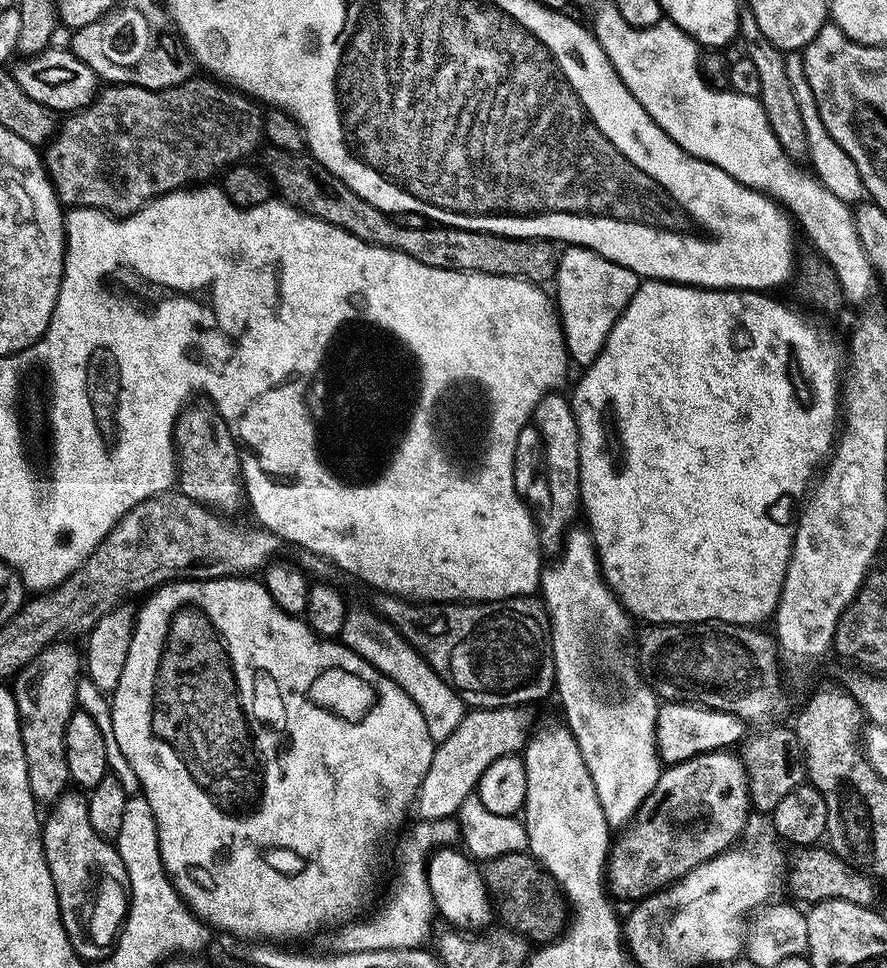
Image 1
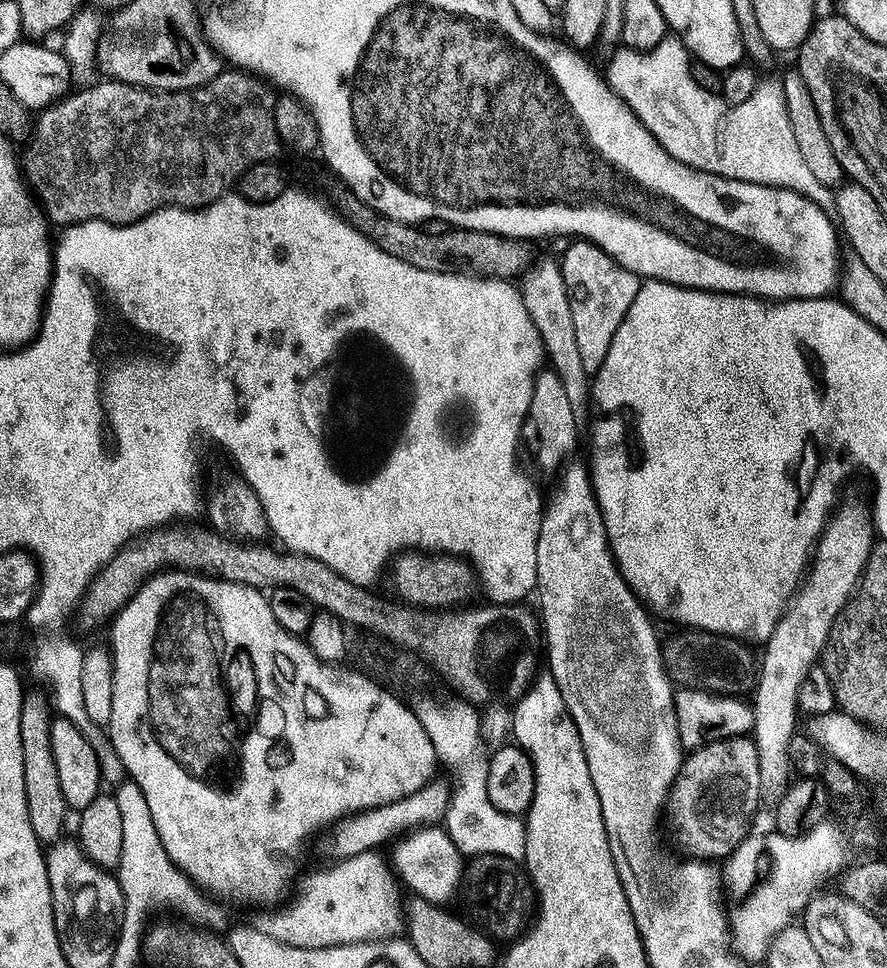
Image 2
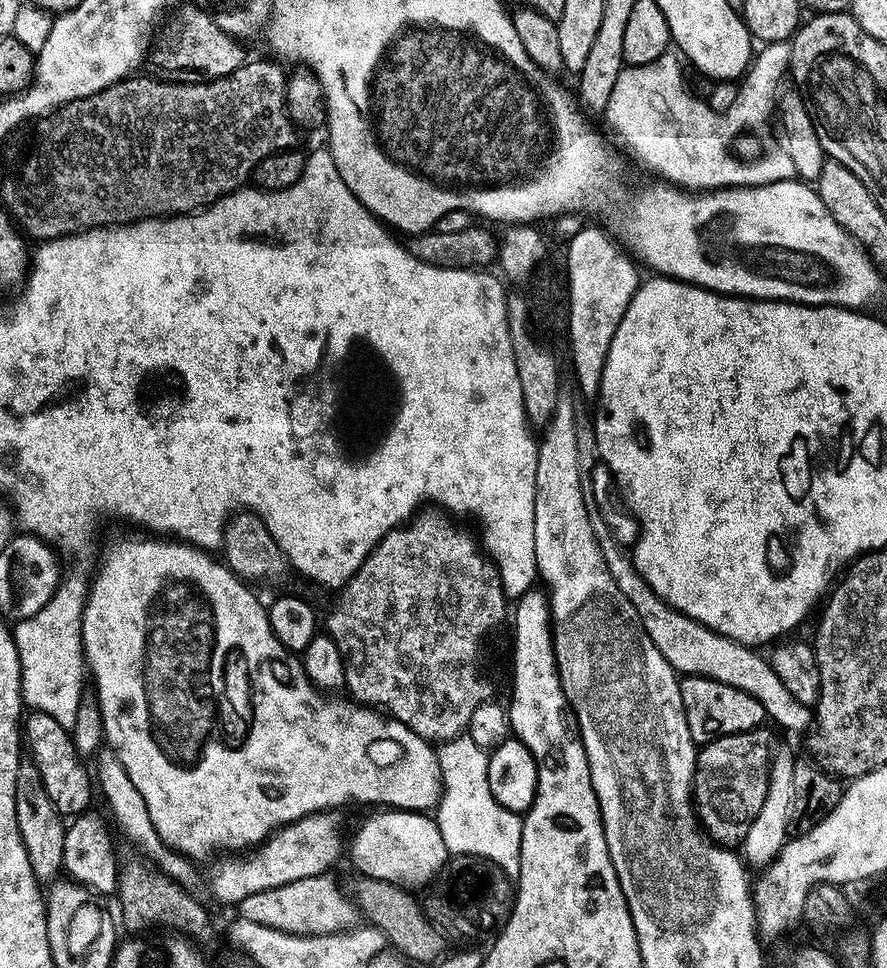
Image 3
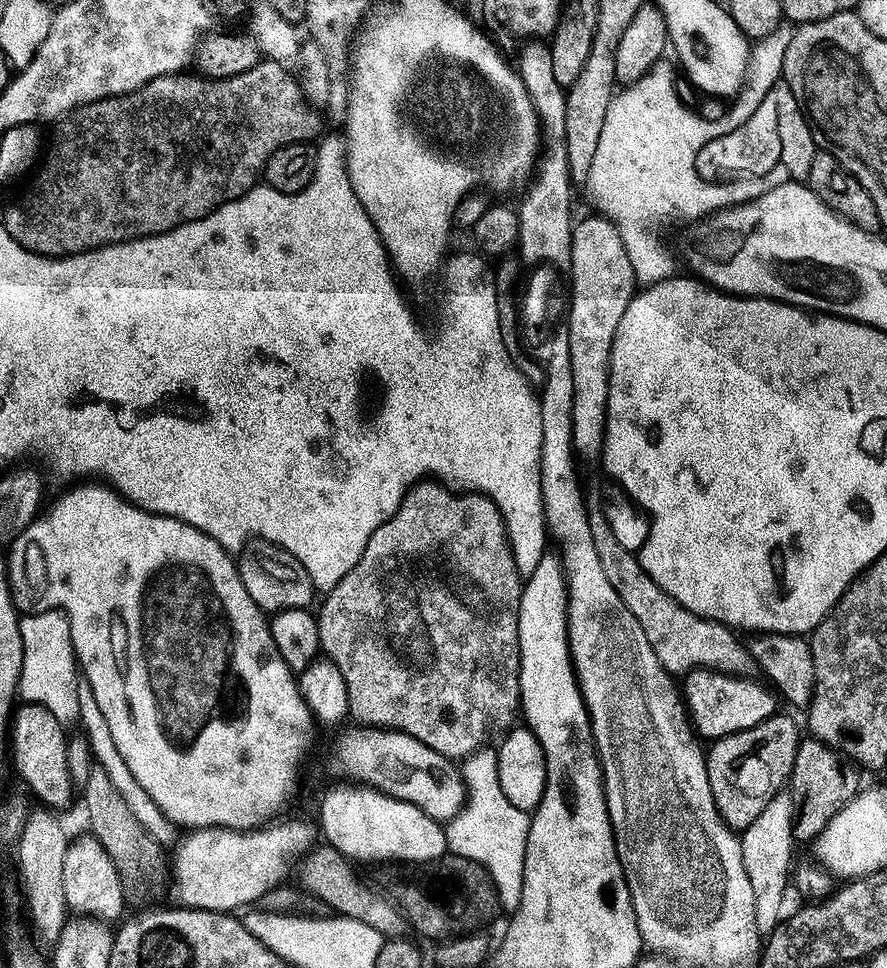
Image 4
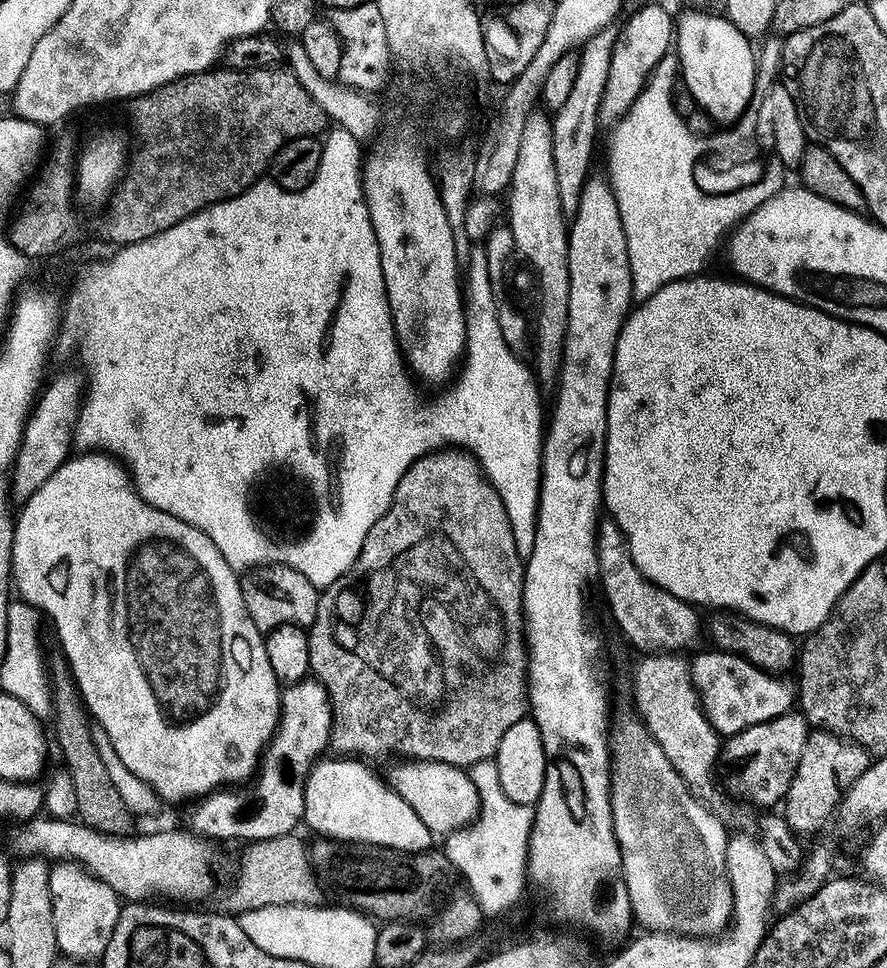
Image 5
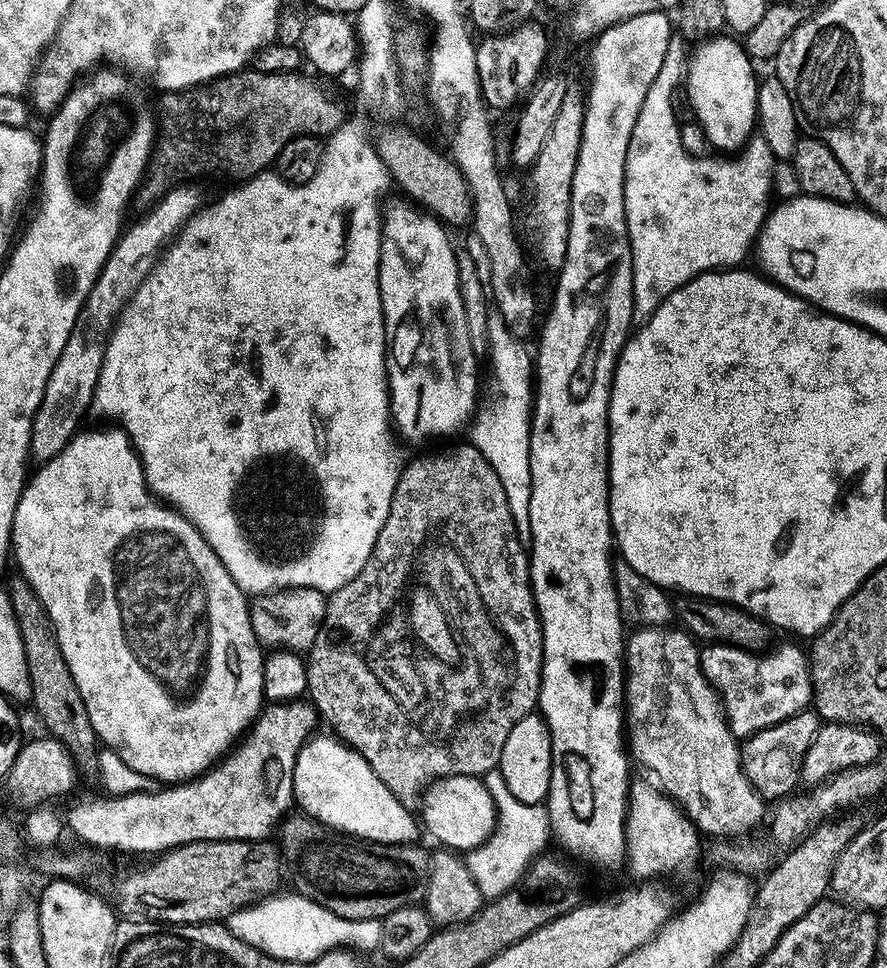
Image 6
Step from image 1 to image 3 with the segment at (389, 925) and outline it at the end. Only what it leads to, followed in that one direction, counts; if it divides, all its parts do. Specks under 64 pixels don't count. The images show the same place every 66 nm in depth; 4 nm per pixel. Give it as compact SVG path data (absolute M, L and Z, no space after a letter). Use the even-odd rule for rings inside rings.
M330 874L302 878L297 882L284 883L280 887L250 894L236 906L239 919L261 922L264 926L294 933L296 936L325 936L330 933L349 931L360 920L355 901L340 890Z

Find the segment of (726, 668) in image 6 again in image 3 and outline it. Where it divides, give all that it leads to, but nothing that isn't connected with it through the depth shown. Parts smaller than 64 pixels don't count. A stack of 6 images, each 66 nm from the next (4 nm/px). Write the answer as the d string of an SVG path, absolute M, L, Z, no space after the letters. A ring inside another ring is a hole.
M685 675L680 680L682 706L686 710L686 722L692 735L692 741L697 746L708 744L730 734L751 732L765 723L766 715L761 706L750 694L724 685L720 681L706 676Z

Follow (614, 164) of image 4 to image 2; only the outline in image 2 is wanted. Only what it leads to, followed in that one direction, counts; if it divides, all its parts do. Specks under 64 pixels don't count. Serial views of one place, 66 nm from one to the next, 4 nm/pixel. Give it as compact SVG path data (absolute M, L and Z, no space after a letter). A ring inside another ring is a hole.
M665 35L664 40L658 42L653 48L648 48L644 52L639 52L636 48L629 48L627 46L620 46L615 49L616 52L608 60L608 72L606 68L606 79L608 85L617 92L622 99L626 102L626 106L630 106L630 110L639 118L640 121L650 130L650 134L654 134L654 138L659 144L669 152L676 160L681 160L684 164L689 164L691 168L696 168L700 172L714 173L716 176L730 177L731 180L736 181L748 181L751 184L756 185L770 185L775 188L786 188L792 192L798 192L806 197L808 200L815 202L819 208L830 210L835 207L835 193L833 189L822 182L819 182L818 178L811 173L811 169L808 168L806 161L803 159L803 155L799 153L798 142L794 142L794 130L790 130L790 118L788 117L788 111L784 105L784 98L781 89L774 83L764 84L764 82L757 83L756 88L753 90L753 94L750 98L747 98L741 104L732 104L729 106L725 103L724 97L717 94L715 91L707 92L698 81L692 77L692 64L690 59L690 53L679 38L675 35Z

